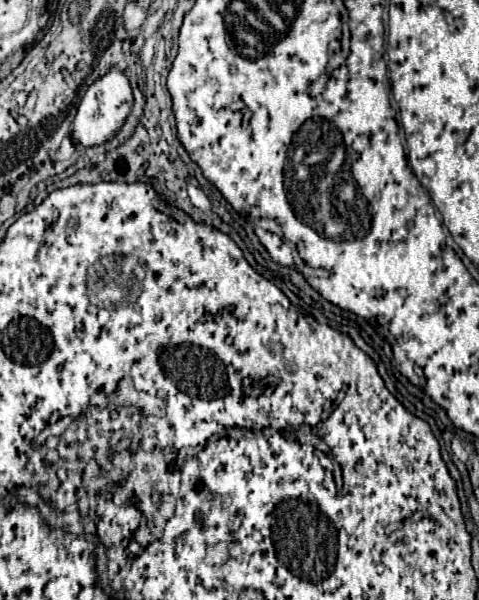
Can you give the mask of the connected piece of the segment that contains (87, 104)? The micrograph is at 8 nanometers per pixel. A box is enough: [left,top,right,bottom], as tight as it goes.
[73,69,133,147]

